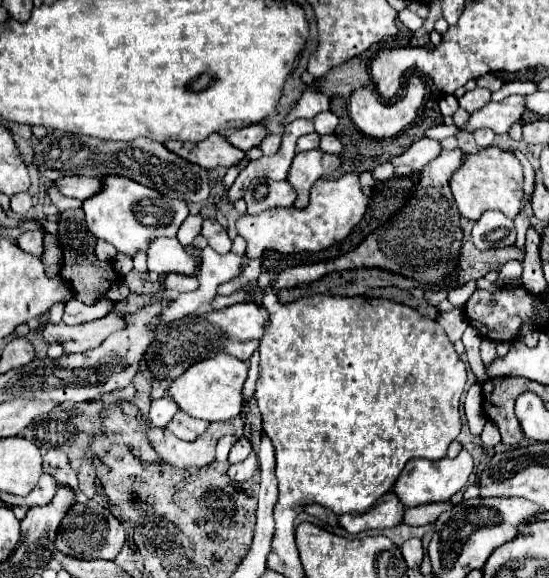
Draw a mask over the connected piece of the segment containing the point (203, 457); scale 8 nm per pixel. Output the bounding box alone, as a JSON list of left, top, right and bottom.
[148,416,244,468]

